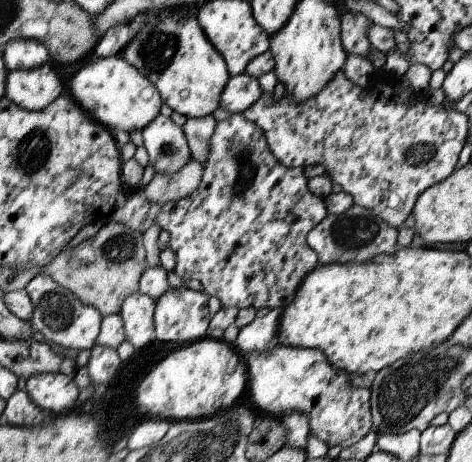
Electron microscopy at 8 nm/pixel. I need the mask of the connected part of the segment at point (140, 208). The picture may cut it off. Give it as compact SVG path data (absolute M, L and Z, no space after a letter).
M232 114L227 120L223 122L216 121L215 132L211 136L211 146L209 146L209 156L207 160L203 162L203 178L201 178L201 186L197 186L197 190L193 190L193 194L179 202L167 202L163 206L159 204L153 204L153 202L147 202L143 188L137 191L128 190L121 196L119 204L115 206L115 212L111 216L111 221L119 222L123 225L127 225L127 228L131 230L137 230L137 232L144 233L153 224L161 226L161 230L167 230L170 234L169 247L175 251L176 254L176 265L174 268L175 274L185 280L199 280L203 290L207 292L208 296L215 296L219 298L222 306L225 308L243 308L253 307L255 310L261 310L261 308L273 308L273 309L284 309L291 304L291 300L295 298L295 292L297 288L301 286L303 278L313 272L315 267L319 264L319 259L315 250L309 248L306 238L308 232L317 226L327 215L327 209L325 201L320 196L315 196L309 190L308 178L305 177L304 169L299 167L287 168L283 166L276 158L271 154L270 145L266 141L266 133L263 132L262 128L259 128L254 122L247 120L246 117L241 114Z

